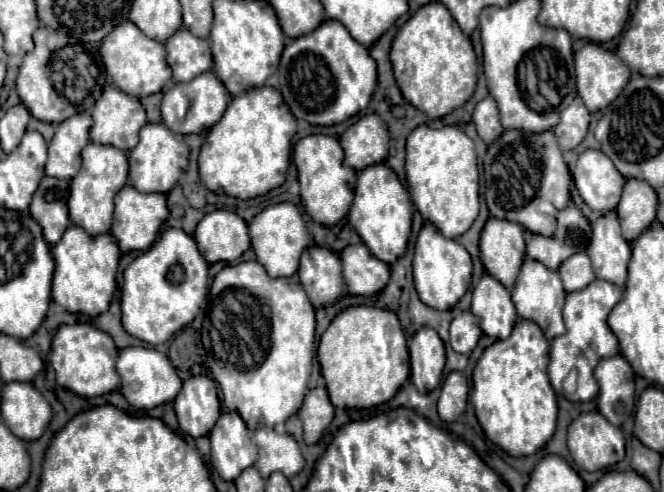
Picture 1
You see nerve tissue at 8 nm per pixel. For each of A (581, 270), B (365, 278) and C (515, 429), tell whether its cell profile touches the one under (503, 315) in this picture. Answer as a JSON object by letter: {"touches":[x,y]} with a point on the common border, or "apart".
{"A":"apart","B":"apart","C":{"touches":[510,333]}}

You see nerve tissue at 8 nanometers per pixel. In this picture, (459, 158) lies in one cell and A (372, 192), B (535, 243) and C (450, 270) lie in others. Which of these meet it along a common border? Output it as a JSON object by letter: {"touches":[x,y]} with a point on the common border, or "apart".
{"A":{"touches":[410,196]},"B":"apart","C":{"touches":[438,229]}}

